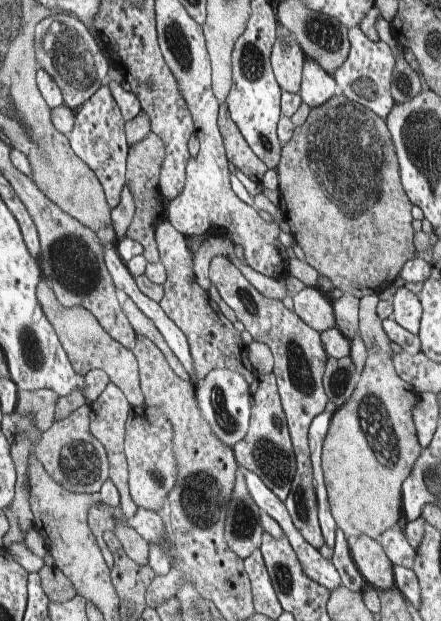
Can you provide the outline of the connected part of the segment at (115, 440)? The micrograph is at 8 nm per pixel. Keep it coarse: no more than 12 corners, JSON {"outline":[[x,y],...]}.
{"outline":[[114,383],[89,404],[90,432],[103,444],[109,479],[131,519],[125,426],[133,406]]}

